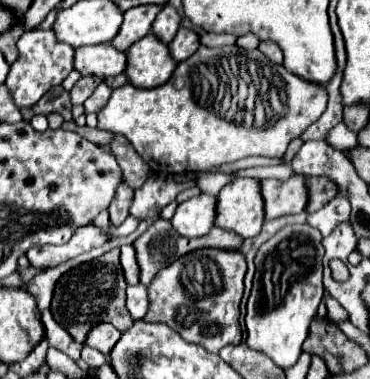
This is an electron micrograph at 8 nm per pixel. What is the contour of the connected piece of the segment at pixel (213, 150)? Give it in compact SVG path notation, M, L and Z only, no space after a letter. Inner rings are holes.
M202 45L192 57L178 63L168 83L154 89L138 89L132 83L126 83L114 89L106 107L98 113L98 127L110 133L124 135L132 143L136 153L156 171L158 165L166 167L166 171L170 173L186 173L204 171L250 155L282 157L288 143L296 139L308 125L312 125L324 113L328 103L326 89L316 83L302 81L294 73L286 71L282 65L270 63L258 49L250 51L248 59L272 67L276 77L280 77L280 89L286 91L286 115L280 117L280 121L276 121L276 125L268 129L232 125L220 119L212 101L212 75L218 69L220 57L226 57L230 53L230 47L208 49ZM174 79L184 79L184 85L180 89L174 87Z

